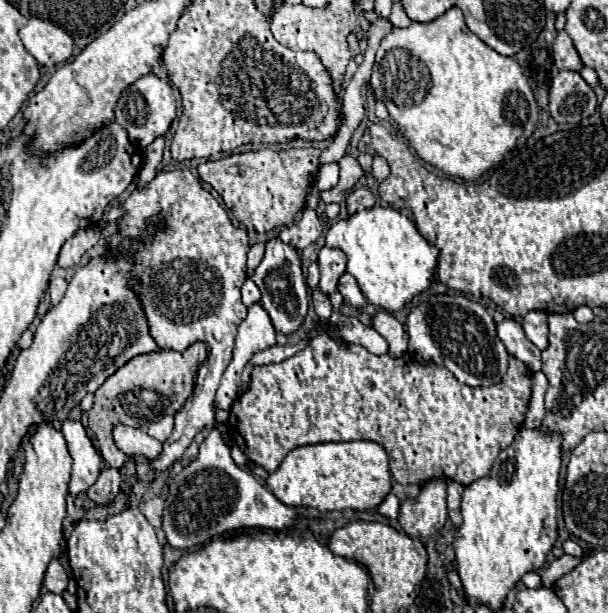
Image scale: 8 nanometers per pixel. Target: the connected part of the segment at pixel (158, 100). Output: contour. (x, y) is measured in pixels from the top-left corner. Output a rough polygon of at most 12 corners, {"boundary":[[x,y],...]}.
{"boundary":[[152,73],[116,105],[116,123],[146,149],[176,117],[168,81]]}

